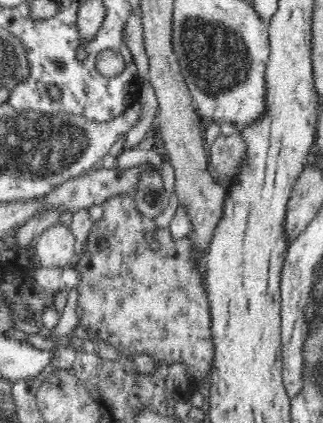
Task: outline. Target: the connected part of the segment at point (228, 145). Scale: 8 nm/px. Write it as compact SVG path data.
M240 133L231 134L226 136L219 134L211 146L207 147L208 152L208 170L211 171L212 177L217 177L219 175L220 182L224 184L229 184L233 181L233 177L237 177L241 173L241 163L247 159L247 144L245 140L241 138Z

